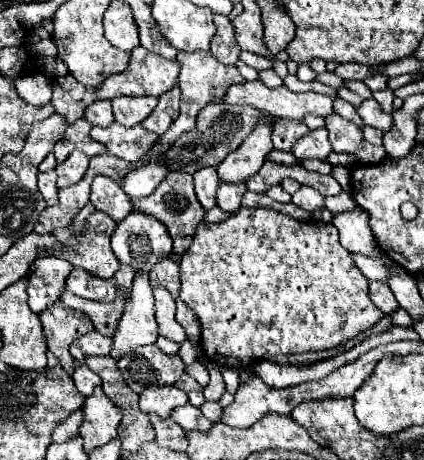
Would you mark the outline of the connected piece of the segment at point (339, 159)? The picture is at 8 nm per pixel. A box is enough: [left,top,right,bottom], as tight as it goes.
[326,153,358,167]

